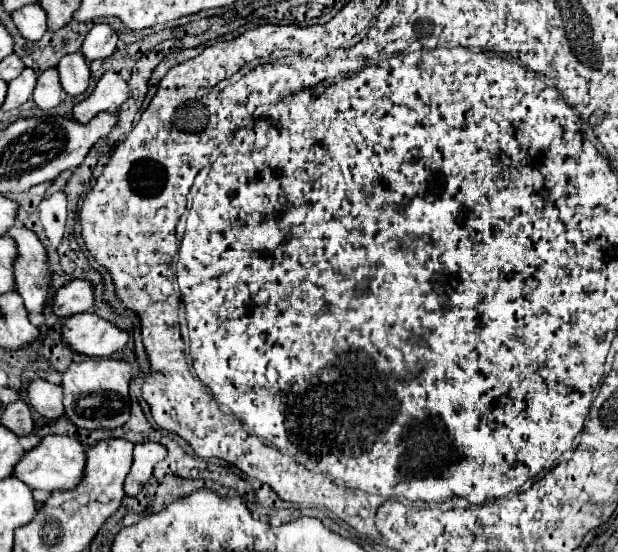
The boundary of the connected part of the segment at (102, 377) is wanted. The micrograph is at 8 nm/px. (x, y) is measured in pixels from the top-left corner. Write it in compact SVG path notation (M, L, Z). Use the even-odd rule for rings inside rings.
M88 359L72 363L62 373L64 413L80 429L116 429L128 421L130 397L128 385L132 379L130 363L116 359Z

